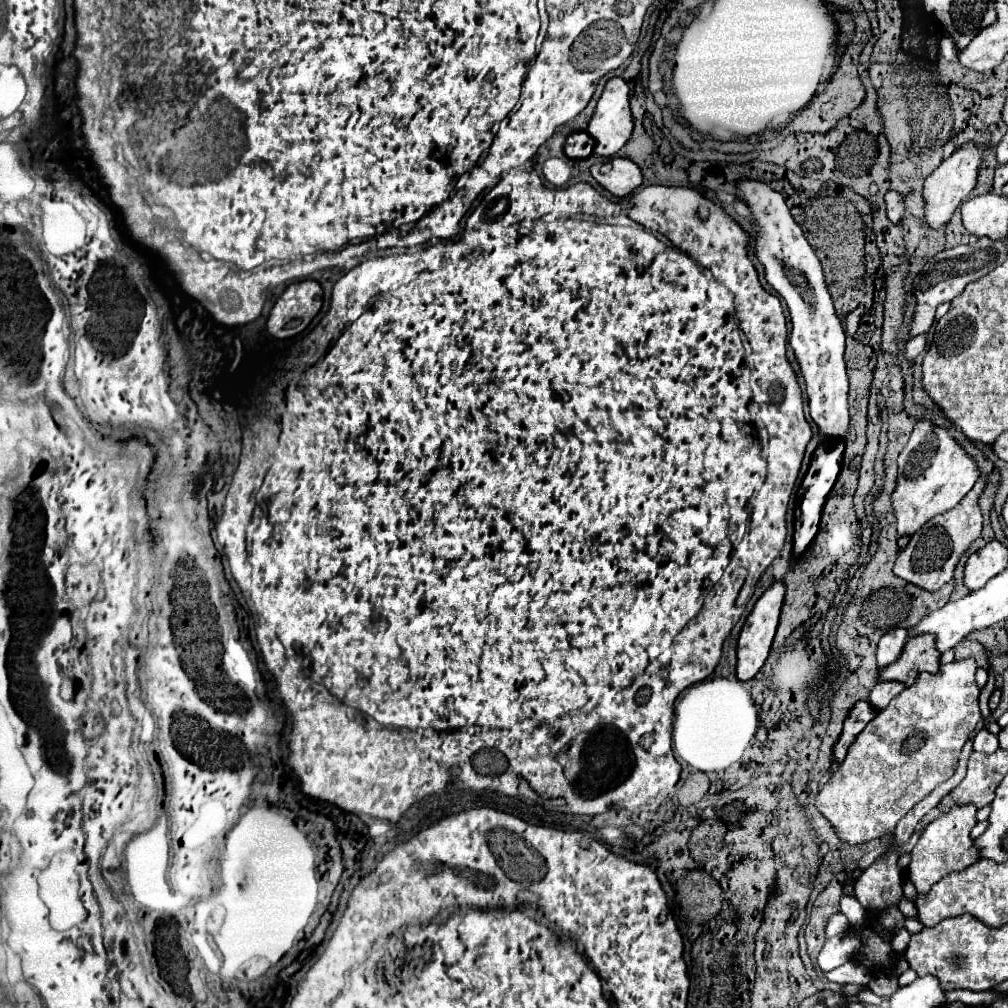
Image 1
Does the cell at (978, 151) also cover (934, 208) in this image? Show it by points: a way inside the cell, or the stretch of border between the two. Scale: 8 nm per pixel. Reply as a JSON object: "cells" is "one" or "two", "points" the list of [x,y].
{"cells":"one","points":[[961,181],[937,195]]}

